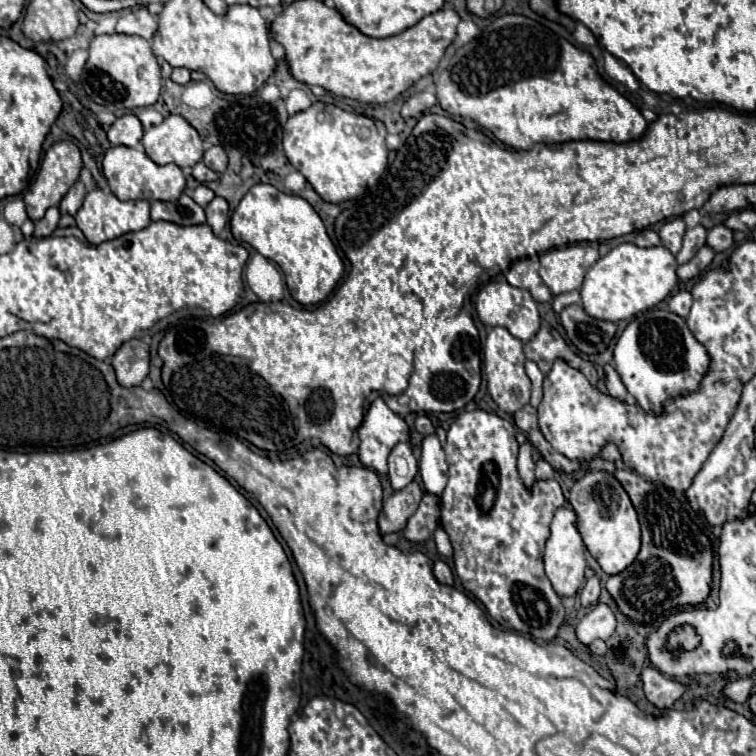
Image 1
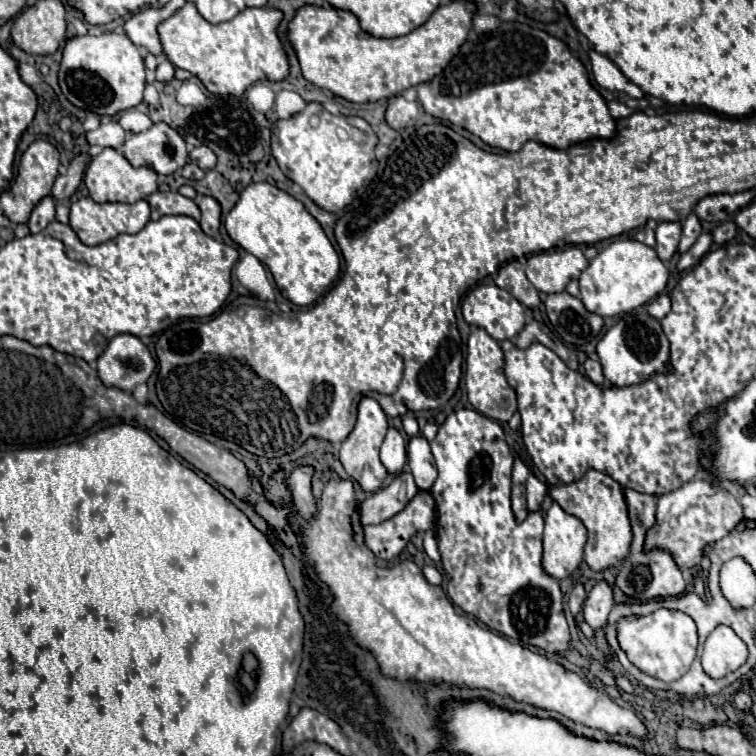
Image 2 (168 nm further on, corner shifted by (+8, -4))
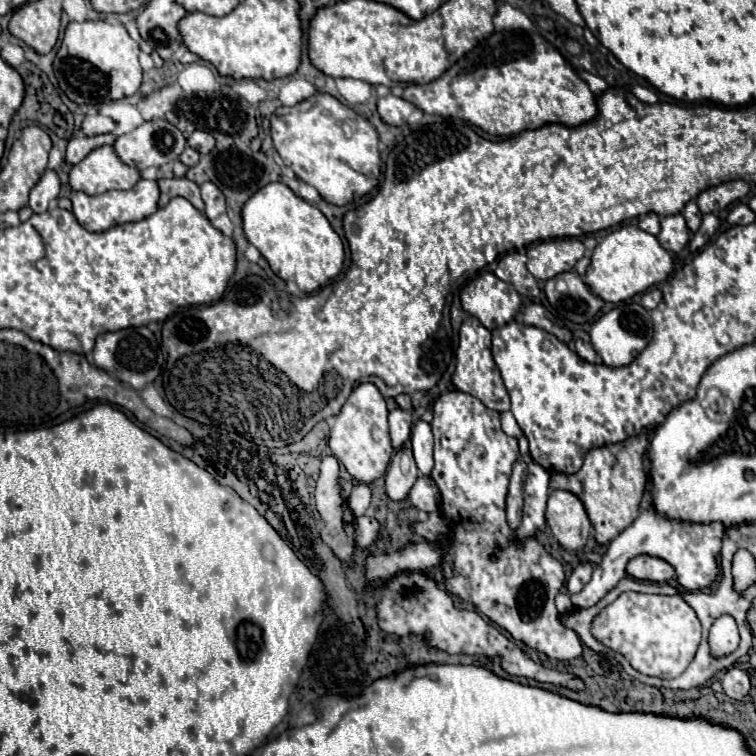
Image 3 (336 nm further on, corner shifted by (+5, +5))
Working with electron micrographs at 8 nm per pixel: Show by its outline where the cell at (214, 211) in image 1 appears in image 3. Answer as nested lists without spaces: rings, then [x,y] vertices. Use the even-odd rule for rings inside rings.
[[[203,183],[201,185],[201,197],[205,201],[205,215],[211,221],[217,219],[221,213],[225,213],[225,197],[215,183]]]

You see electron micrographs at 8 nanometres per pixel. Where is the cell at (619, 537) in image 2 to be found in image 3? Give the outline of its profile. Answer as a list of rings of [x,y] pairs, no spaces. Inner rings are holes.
[[[637,435],[629,439],[629,443],[597,447],[587,453],[583,467],[573,473],[553,473],[551,489],[565,489],[581,499],[585,511],[595,529],[597,545],[609,545],[625,527],[629,527],[639,515],[639,503],[645,489],[645,451],[647,451],[647,435]]]

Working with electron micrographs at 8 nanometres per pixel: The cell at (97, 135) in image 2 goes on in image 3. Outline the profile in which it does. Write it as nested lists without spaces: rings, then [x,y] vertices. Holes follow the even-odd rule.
[[[93,113],[93,115],[87,115],[83,119],[83,125],[81,125],[81,131],[85,135],[103,135],[103,133],[113,133],[117,127],[117,123],[101,113]]]

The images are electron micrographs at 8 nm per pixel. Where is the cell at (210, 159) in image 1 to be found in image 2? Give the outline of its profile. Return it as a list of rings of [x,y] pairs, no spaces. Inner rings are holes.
[[[198,146],[190,152],[190,162],[194,162],[196,166],[200,166],[202,170],[212,170],[216,166],[216,156],[210,148],[206,146]]]

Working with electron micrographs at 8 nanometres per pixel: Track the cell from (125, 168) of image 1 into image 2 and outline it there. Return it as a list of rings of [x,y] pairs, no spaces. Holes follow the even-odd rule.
[[[104,148],[98,156],[92,158],[84,172],[84,184],[88,188],[88,196],[98,202],[138,202],[142,198],[148,198],[158,190],[156,172],[150,168],[134,168],[130,162],[114,148]]]

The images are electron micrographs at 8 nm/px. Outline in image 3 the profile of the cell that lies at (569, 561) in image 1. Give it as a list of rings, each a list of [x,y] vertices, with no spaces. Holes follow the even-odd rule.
[[[551,491],[547,501],[547,525],[557,543],[567,551],[581,551],[587,543],[591,521],[583,503],[569,491]]]

